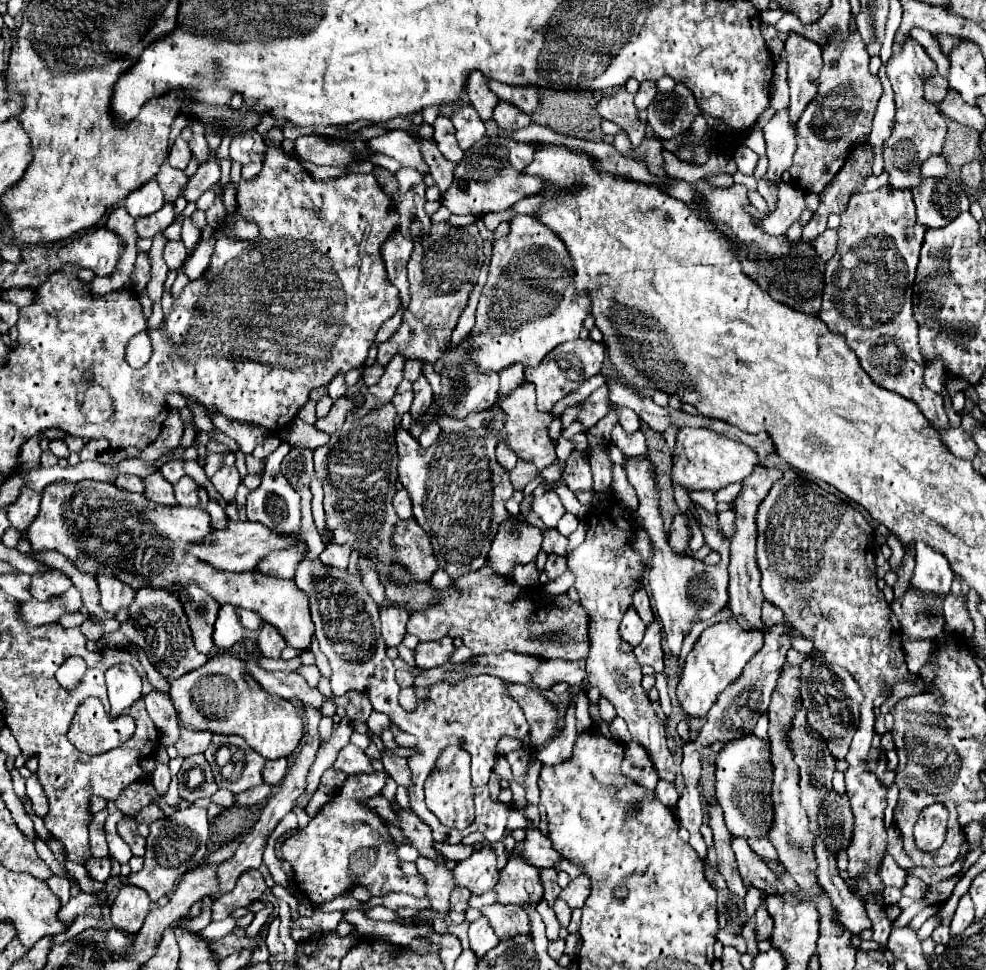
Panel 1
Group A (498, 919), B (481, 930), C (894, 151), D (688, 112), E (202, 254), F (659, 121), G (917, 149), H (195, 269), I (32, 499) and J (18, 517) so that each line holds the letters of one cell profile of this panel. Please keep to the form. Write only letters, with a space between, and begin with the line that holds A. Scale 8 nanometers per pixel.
A
B
C G
D F
E H
I J

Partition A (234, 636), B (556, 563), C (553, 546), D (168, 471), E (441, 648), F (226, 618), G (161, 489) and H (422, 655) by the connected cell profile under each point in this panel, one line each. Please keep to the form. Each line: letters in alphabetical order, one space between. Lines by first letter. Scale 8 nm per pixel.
A F
B
C
D
E H
G

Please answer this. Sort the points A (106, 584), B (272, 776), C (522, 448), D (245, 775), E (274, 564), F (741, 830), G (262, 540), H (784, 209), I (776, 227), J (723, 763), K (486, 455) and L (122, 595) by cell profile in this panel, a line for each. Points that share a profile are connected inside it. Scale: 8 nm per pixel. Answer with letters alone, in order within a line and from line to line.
A L
B
C
D
E
F J
G
H I
K

